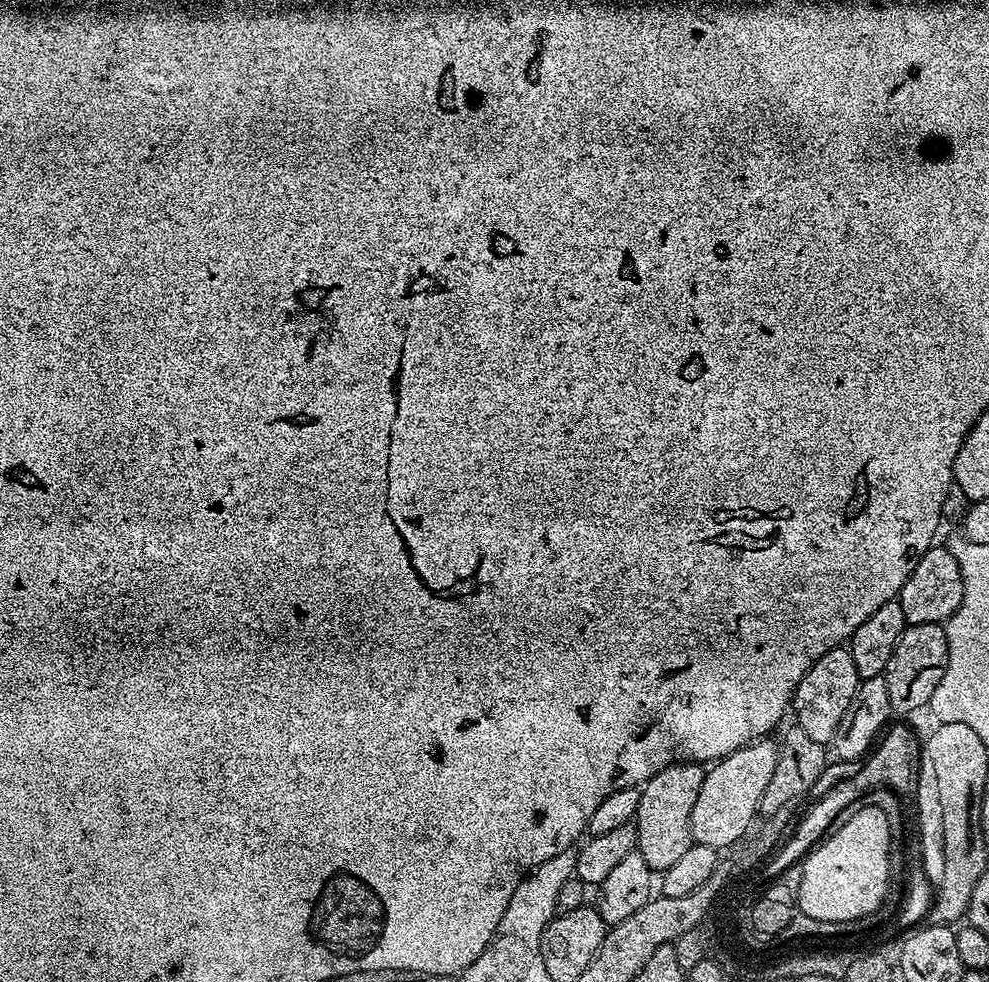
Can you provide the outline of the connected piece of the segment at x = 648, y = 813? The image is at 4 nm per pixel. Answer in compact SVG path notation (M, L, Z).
M689 762L687 764L671 764L666 766L666 770L658 770L654 778L650 778L640 788L640 797L638 798L638 810L636 811L636 851L642 854L646 866L654 874L663 874L686 854L688 847L694 843L690 834L690 810L698 799L698 790L704 781L706 768L703 764Z

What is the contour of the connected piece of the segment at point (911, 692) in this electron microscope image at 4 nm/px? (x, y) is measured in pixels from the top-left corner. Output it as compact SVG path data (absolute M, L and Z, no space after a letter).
M908 624L904 633L886 662L884 681L890 694L890 706L893 713L916 712L919 708L927 709L932 703L934 690L942 682L948 665L948 634L944 624Z

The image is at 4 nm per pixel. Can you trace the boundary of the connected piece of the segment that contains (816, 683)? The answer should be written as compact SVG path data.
M847 647L831 648L806 670L802 682L798 682L798 690L792 696L791 715L796 715L795 727L806 730L814 742L825 746L831 745L834 734L838 730L838 722L842 722L842 714L846 714L850 702L854 702L854 694L860 685L860 675L854 666L854 658Z

